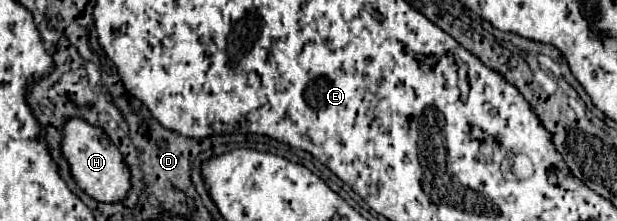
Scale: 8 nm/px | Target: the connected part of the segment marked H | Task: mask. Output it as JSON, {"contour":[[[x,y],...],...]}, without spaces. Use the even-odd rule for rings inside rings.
{"contour":[[[70,117],[64,123],[64,137],[62,137],[62,155],[66,157],[70,165],[70,173],[76,181],[76,185],[102,203],[116,203],[126,197],[126,191],[130,189],[130,171],[116,149],[116,145],[108,139],[108,135],[94,127],[80,117]]]}

